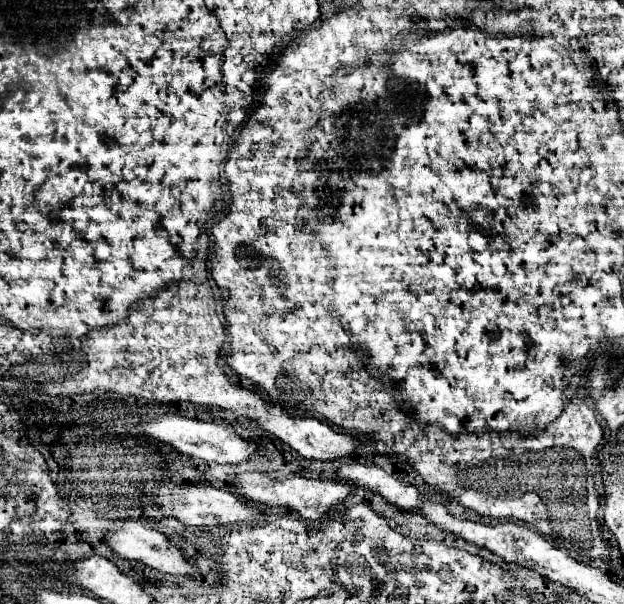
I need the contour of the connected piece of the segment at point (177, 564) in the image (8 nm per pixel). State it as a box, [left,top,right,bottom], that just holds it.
[104,518,196,576]

